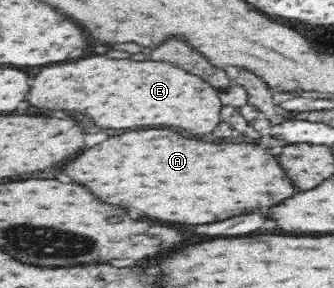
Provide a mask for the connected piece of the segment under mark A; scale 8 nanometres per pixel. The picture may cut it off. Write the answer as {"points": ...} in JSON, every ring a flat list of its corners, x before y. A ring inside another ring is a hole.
{"points":[[141,129,109,137,107,141,85,149,63,167,63,173,77,185,87,187,101,203,113,203,123,207,127,213,133,211,137,217,149,217,165,223,201,225,223,221,231,215,235,217,253,209,271,207,295,195,295,189,279,167,275,153,274,149,261,149,251,143,203,143,197,139,185,139,167,129]]}

